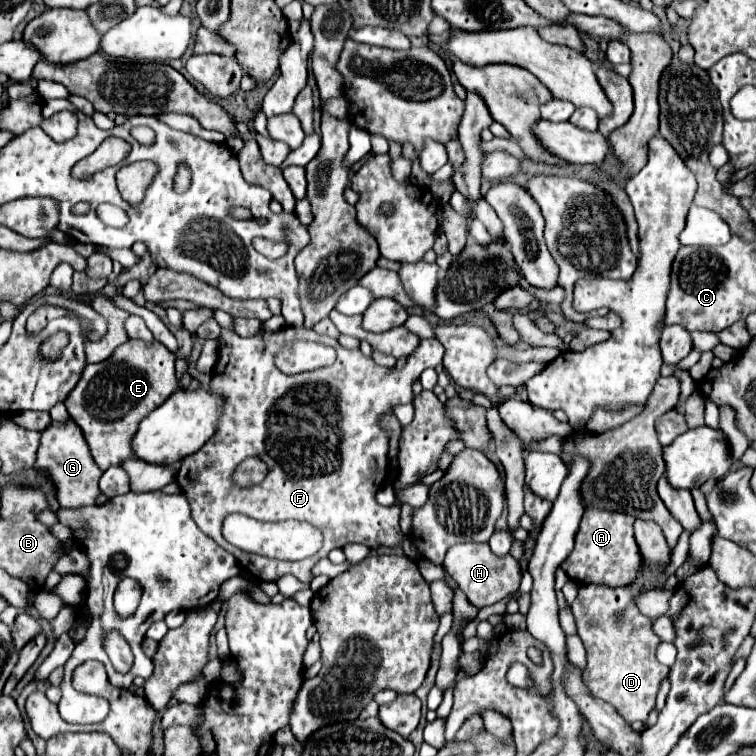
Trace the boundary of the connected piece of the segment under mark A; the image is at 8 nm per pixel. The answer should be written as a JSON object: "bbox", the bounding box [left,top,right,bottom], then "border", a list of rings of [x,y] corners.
{"bbox":[561,508,641,586],"border":[[[587,508],[575,536],[575,548],[561,568],[577,584],[591,584],[591,582],[607,586],[631,584],[641,572],[641,554],[633,538],[633,522],[635,518],[623,512]]]}

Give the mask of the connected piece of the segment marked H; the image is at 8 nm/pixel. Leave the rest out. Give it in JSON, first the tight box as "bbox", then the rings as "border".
{"bbox":[443,544,523,608],"border":[[[455,544],[443,562],[447,574],[459,584],[459,588],[467,594],[469,602],[477,608],[491,606],[509,594],[519,590],[523,572],[521,564],[515,558],[495,558],[489,544]]]}

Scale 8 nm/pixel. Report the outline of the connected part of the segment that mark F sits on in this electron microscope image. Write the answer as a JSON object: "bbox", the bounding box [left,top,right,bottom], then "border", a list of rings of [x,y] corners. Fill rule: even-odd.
{"bbox":[175,326,445,584],"border":[[[285,326],[275,332],[263,328],[257,336],[251,338],[241,338],[233,330],[221,328],[221,336],[217,342],[219,342],[219,358],[211,372],[209,388],[213,392],[223,392],[225,396],[223,418],[219,422],[219,430],[205,446],[181,460],[181,468],[175,478],[191,504],[191,514],[197,526],[207,536],[211,536],[221,548],[233,554],[243,570],[247,570],[255,580],[261,582],[275,582],[285,574],[293,574],[303,584],[311,584],[313,580],[311,570],[319,562],[319,558],[327,556],[327,552],[331,552],[333,548],[343,548],[345,544],[351,542],[359,542],[369,548],[399,546],[405,538],[399,528],[399,506],[381,506],[375,500],[377,492],[385,486],[389,478],[389,458],[387,458],[389,430],[381,424],[381,418],[393,414],[395,406],[413,402],[413,382],[425,368],[435,368],[437,364],[441,364],[445,350],[443,344],[439,344],[437,338],[425,338],[417,346],[417,350],[407,358],[407,364],[399,370],[379,366],[375,364],[373,358],[367,358],[361,350],[347,350],[337,340],[329,336],[317,336],[313,330],[305,328]],[[295,338],[309,338],[309,340],[319,338],[321,342],[333,346],[337,350],[337,364],[295,376],[285,376],[273,364],[273,356],[281,348],[281,344]],[[251,456],[261,458],[271,468],[261,484],[241,488],[233,482],[233,472],[243,460]],[[229,514],[245,514],[261,522],[275,522],[275,520],[309,522],[321,530],[323,548],[315,556],[297,562],[285,562],[243,552],[233,544],[229,544],[227,540],[223,540],[221,524]]]}

